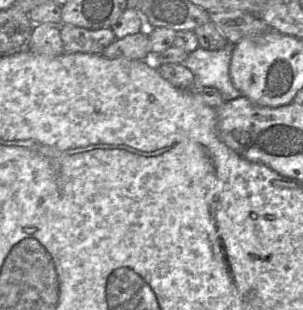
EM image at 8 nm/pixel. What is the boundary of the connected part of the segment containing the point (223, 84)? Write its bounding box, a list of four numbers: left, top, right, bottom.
[181,43,242,102]

